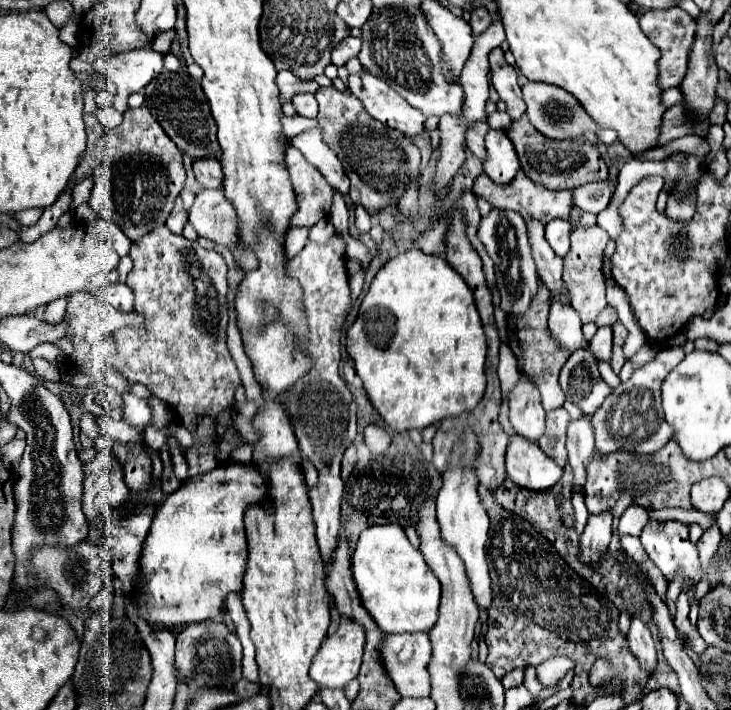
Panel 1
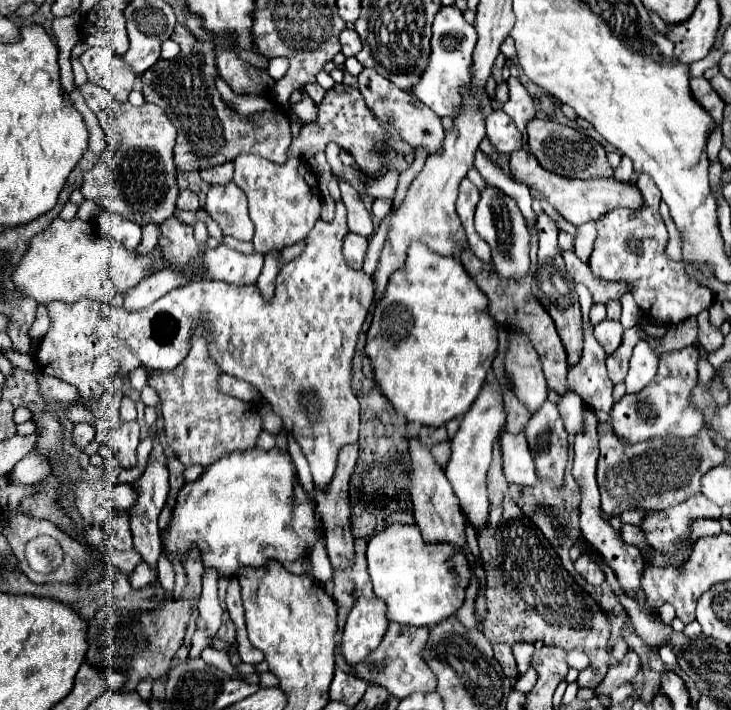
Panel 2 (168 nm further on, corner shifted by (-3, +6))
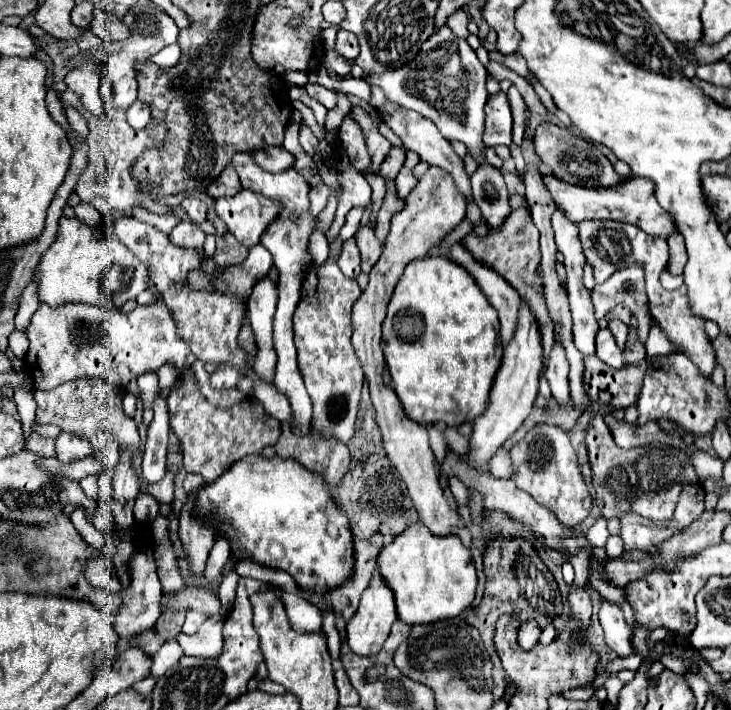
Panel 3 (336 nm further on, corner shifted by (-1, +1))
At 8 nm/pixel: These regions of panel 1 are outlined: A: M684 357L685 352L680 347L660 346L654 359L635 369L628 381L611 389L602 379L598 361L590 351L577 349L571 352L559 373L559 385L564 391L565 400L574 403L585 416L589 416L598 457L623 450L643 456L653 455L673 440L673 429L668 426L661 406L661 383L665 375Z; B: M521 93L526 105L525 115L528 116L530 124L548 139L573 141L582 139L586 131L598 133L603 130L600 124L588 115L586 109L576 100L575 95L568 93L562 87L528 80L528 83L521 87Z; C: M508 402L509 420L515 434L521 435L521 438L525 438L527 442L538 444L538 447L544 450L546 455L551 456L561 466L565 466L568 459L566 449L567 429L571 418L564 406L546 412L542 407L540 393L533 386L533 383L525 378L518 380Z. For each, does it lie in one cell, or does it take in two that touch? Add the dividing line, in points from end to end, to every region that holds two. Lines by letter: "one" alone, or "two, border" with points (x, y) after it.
A: two, border (612, 389), (600, 403), (590, 416)
B: one
C: two, border (546, 412), (544, 430), (537, 443)

